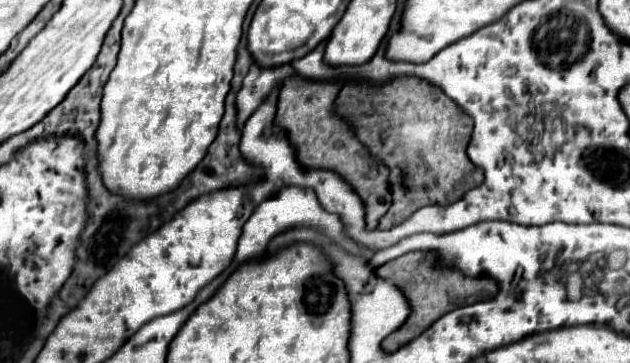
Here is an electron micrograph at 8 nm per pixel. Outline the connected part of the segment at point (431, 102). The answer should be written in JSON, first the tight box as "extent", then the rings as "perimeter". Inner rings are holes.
{"extent":[333,77,483,229],"perimeter":[[[417,77],[395,79],[391,83],[385,83],[385,87],[371,87],[367,83],[347,85],[339,91],[333,111],[355,131],[357,139],[371,151],[371,155],[383,161],[389,169],[389,187],[393,203],[379,221],[377,229],[391,229],[409,219],[417,209],[425,205],[447,207],[457,199],[461,199],[469,189],[475,189],[483,183],[483,169],[473,165],[471,159],[467,157],[467,145],[473,133],[471,119],[439,87],[433,87]]]}

